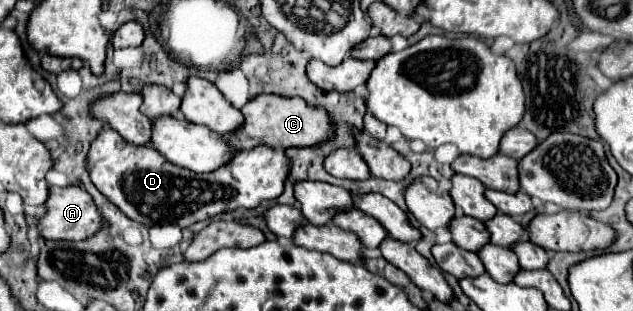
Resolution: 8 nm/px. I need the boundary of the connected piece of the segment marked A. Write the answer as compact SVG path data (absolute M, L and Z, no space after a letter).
M79 185L51 187L49 199L47 199L47 215L39 221L39 231L45 239L55 239L55 241L89 239L101 227L103 227L103 215L99 213L91 195L83 187L79 187Z

